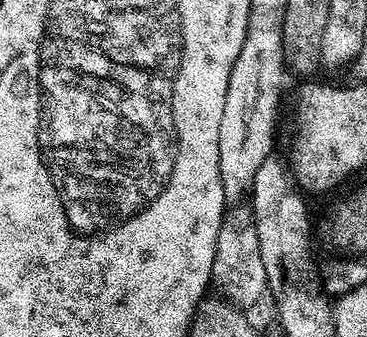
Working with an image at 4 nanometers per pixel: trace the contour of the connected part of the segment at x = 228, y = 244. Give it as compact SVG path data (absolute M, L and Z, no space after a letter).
M231 204L223 211L223 219L221 220L221 232L217 232L217 248L213 256L213 272L211 273L211 281L214 289L228 302L240 307L248 308L254 302L259 302L269 290L267 273L265 272L265 263L261 261L261 244L257 240L257 228L255 227L255 216L250 205L235 206L239 204Z

